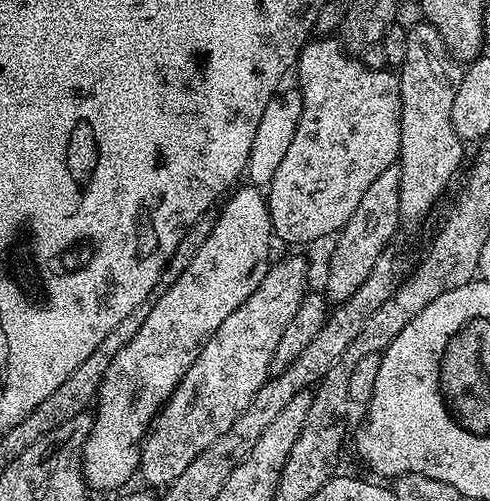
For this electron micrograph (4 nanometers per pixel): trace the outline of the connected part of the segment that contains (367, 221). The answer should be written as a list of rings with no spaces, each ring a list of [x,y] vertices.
[[[399,164],[386,167],[374,183],[362,195],[362,200],[358,202],[358,208],[354,215],[345,223],[335,238],[336,246],[332,249],[332,258],[328,261],[328,274],[324,277],[323,292],[329,302],[339,303],[350,299],[362,283],[366,283],[366,275],[374,271],[374,263],[382,255],[382,251],[393,244],[392,236],[396,233],[396,228],[401,228],[400,219],[400,167]]]

